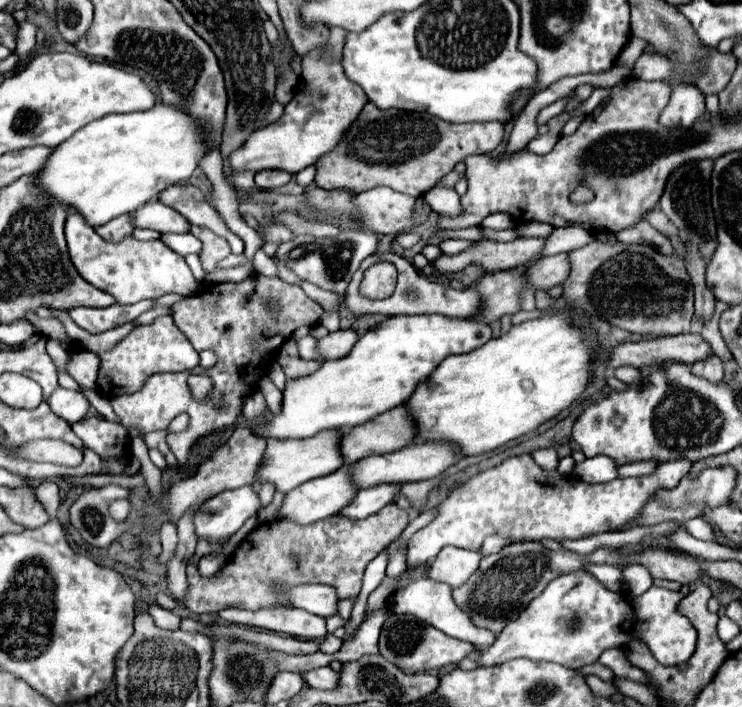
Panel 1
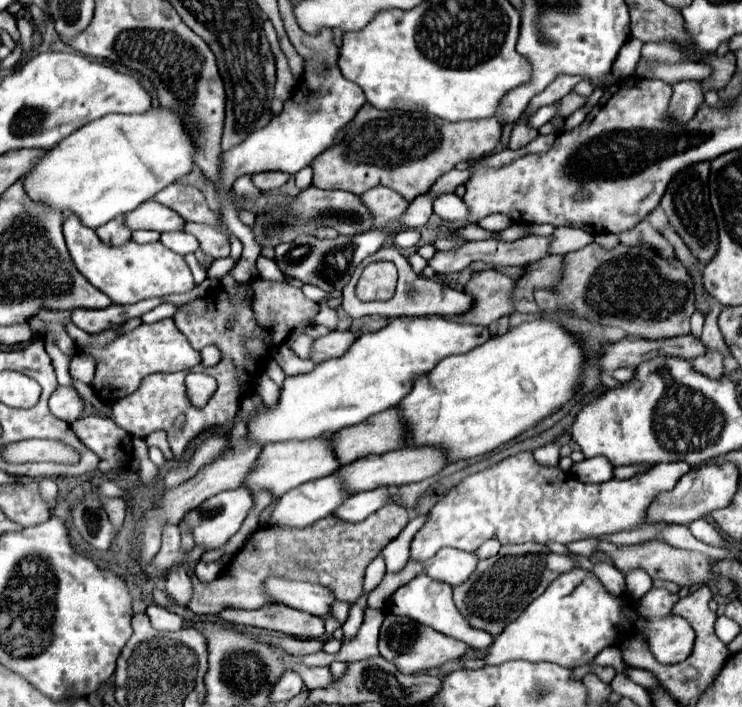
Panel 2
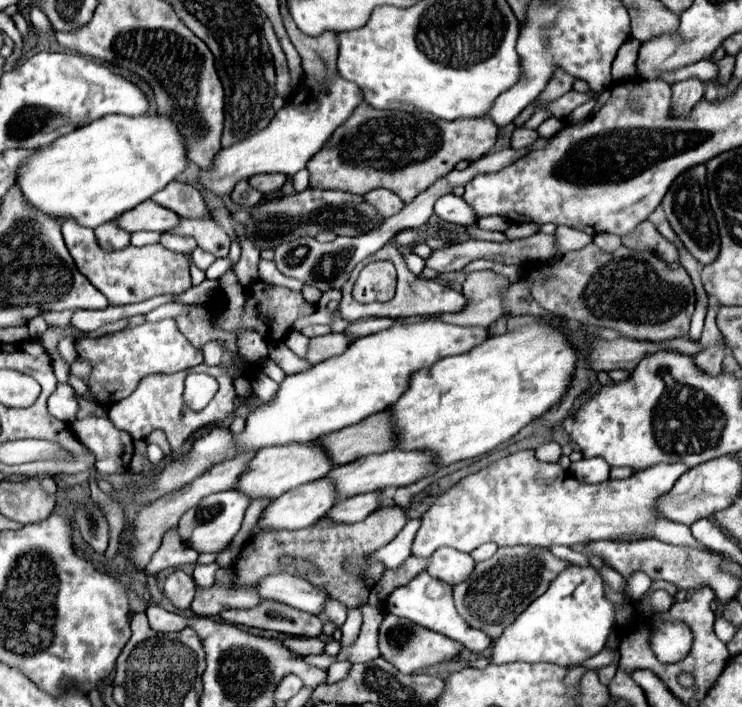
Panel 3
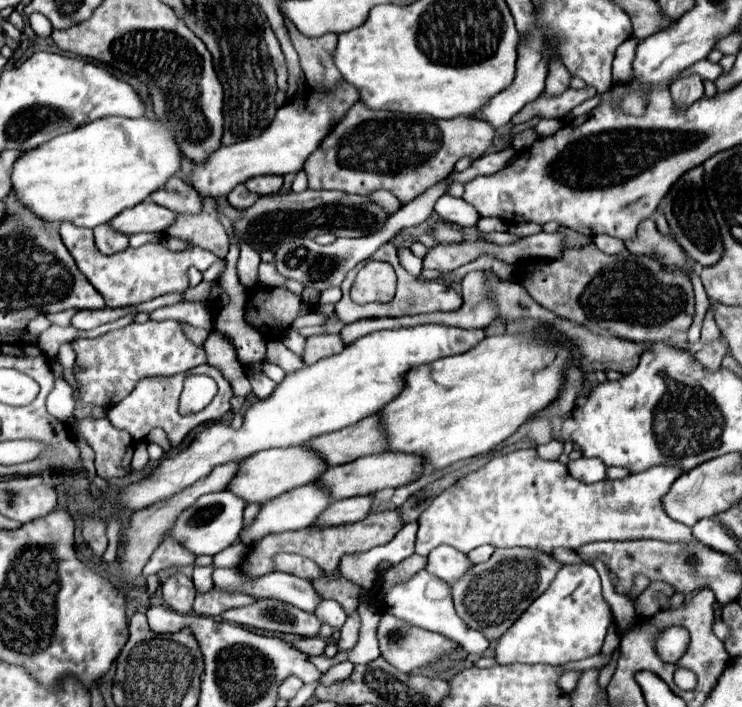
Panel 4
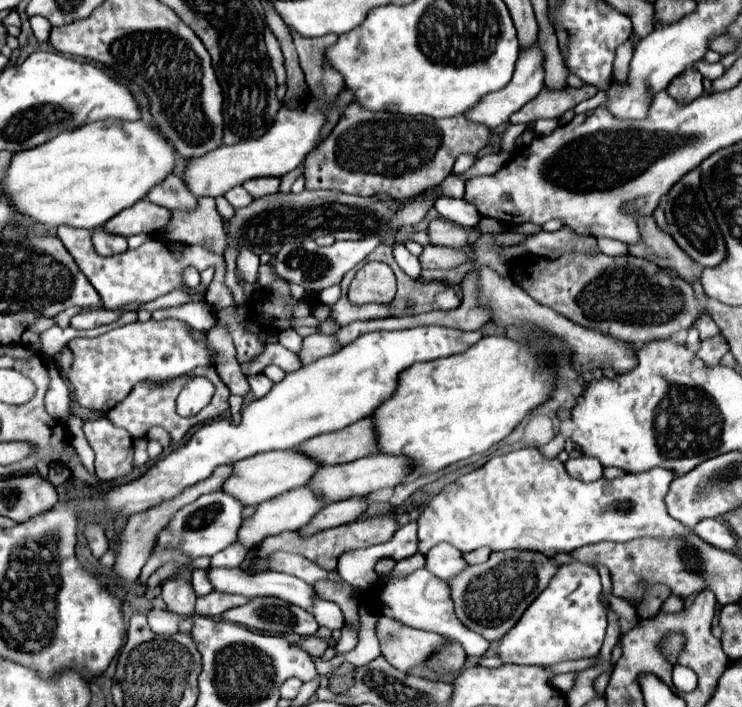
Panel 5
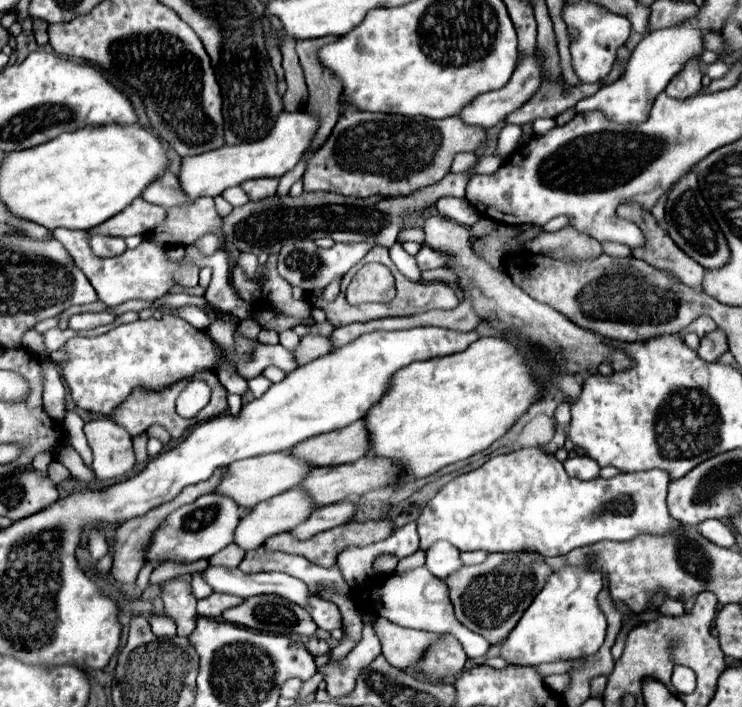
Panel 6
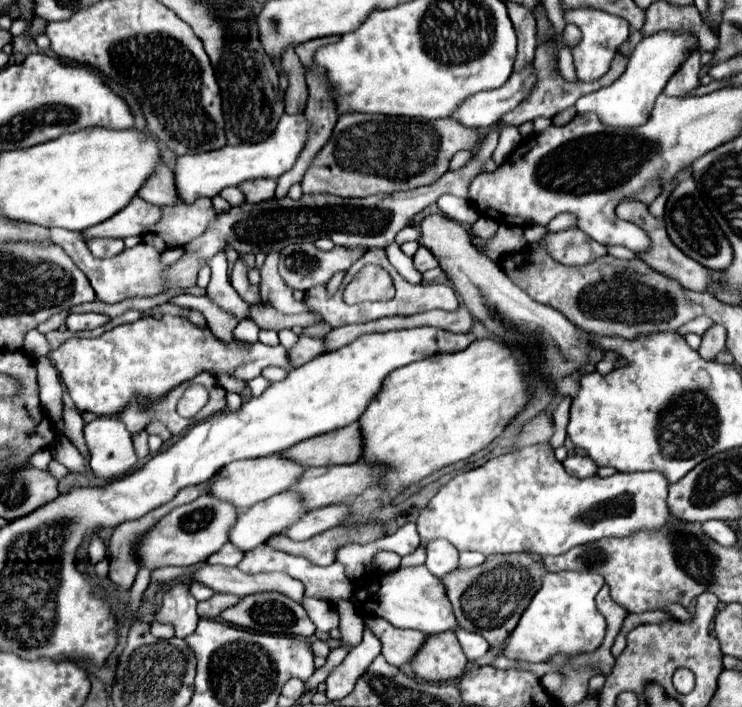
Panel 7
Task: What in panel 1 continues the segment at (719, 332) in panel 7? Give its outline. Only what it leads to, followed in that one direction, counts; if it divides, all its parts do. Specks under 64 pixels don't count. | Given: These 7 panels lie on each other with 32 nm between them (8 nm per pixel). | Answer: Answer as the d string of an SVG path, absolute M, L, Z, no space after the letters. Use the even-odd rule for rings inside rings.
M712 354L712 356L708 356L708 360L700 360L700 362L692 364L692 372L710 380L710 382L720 382L724 376L722 374L722 360L716 354Z

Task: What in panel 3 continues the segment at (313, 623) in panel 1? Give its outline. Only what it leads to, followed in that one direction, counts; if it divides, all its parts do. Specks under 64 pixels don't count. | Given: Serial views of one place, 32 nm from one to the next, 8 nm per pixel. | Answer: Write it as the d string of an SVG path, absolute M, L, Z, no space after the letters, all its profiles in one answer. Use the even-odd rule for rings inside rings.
M264 600L256 608L238 608L220 612L222 620L238 626L252 626L260 630L292 634L292 636L320 636L322 620L314 614L300 612L276 600Z

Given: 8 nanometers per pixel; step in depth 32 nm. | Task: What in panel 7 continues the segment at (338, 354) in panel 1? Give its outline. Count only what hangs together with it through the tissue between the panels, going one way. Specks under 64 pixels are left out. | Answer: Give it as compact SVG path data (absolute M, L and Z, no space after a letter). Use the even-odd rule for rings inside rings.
M300 336L298 342L288 350L288 360L292 364L292 368L306 364L308 360L312 360L314 356L326 352L324 344L320 338L308 338L308 336Z

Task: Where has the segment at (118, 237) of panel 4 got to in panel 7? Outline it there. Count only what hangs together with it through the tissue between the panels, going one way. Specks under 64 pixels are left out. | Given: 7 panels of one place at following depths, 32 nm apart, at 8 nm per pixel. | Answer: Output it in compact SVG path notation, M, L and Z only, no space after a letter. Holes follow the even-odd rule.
M92 238L88 240L88 248L94 258L112 258L124 250L124 242L112 238Z

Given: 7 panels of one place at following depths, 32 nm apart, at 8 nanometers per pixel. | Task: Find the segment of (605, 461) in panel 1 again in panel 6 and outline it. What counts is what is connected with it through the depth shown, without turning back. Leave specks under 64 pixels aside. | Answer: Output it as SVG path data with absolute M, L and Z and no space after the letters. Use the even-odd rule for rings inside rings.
M568 456L568 460L564 462L564 468L570 476L580 478L580 480L592 480L600 472L598 462L588 456Z

